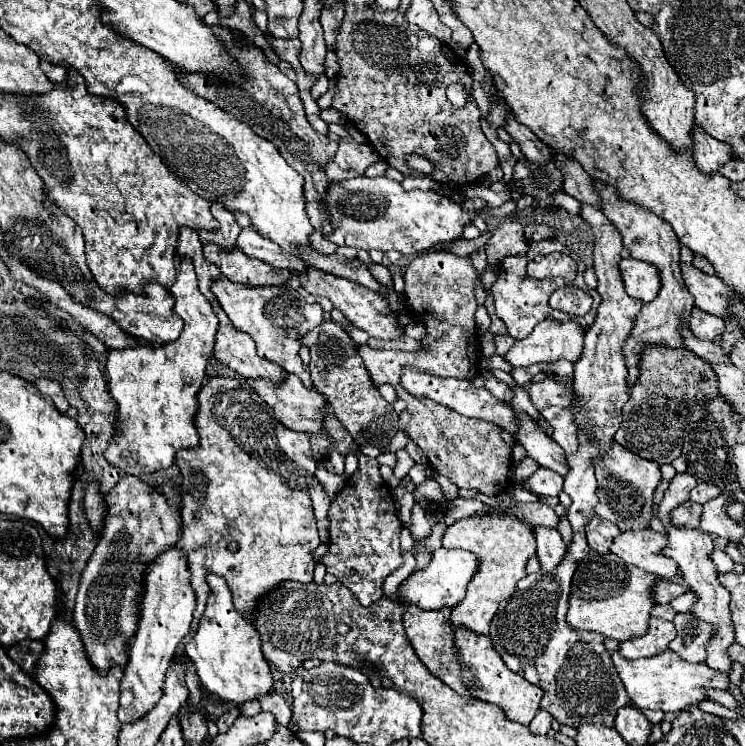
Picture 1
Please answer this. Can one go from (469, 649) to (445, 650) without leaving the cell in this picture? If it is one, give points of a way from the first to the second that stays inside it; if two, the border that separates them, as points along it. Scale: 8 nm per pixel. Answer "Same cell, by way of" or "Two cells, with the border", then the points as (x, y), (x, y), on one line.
Two cells, with the border (455, 629), (455, 644), (457, 645), (463, 663), (462, 679), (465, 683), (465, 686), (467, 686), (467, 688), (469, 689), (469, 695)

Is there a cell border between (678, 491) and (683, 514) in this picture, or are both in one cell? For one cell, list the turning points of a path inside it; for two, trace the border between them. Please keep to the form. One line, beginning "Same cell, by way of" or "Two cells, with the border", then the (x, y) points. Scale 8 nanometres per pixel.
Two cells, with the border (671, 520), (672, 511), (678, 505), (685, 503), (685, 500), (690, 499)

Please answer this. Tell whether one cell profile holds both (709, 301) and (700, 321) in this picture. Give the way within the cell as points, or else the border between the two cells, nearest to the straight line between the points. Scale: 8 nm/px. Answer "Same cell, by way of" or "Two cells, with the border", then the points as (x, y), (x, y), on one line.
Two cells, with the border (694, 307), (700, 308), (702, 311), (708, 312), (709, 314), (715, 314), (715, 316), (725, 319)

